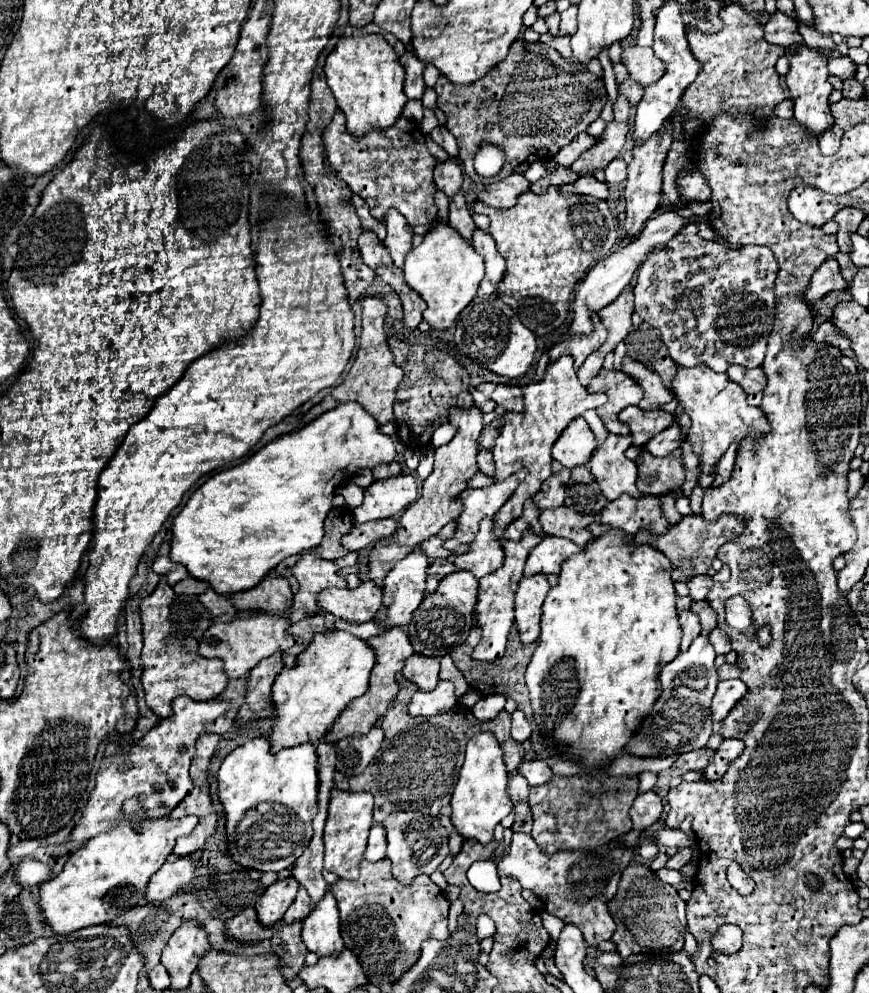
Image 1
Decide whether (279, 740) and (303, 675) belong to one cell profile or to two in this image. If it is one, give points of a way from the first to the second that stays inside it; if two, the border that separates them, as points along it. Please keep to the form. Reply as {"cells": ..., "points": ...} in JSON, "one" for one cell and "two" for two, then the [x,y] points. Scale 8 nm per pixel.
{"cells":"one","points":[[286,730],[294,699]]}

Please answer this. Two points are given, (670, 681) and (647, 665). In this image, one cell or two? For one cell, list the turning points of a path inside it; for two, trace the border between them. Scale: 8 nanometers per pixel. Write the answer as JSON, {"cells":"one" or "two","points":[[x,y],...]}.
{"cells":"two","points":[[639,726],[643,718],[651,713],[653,704],[661,695],[662,688],[659,682],[661,668],[667,662],[672,662],[680,651]]}

